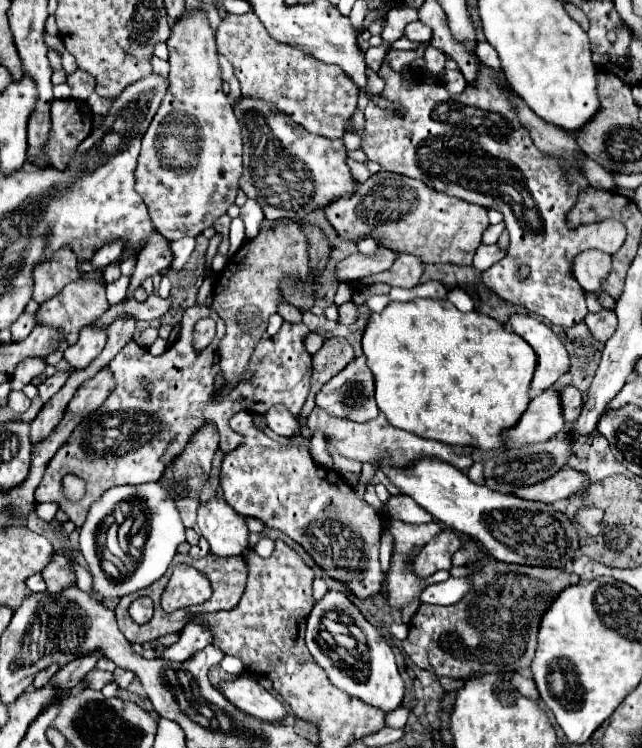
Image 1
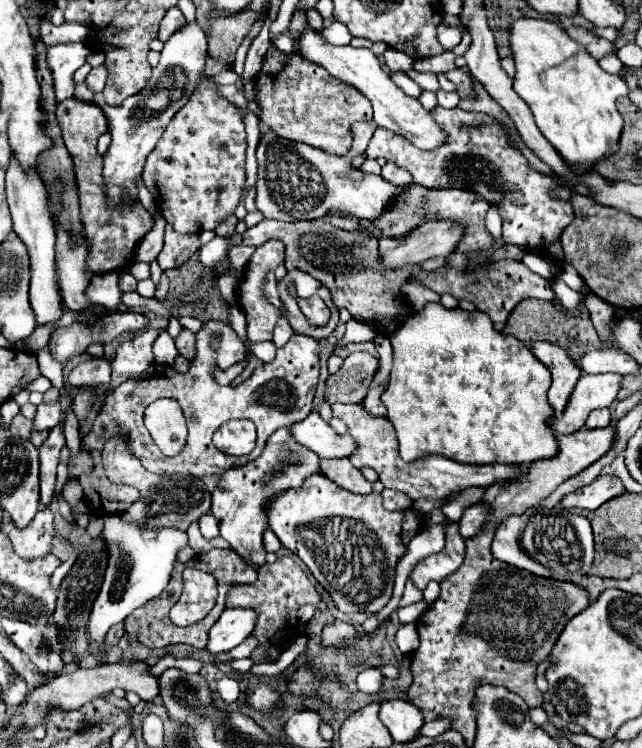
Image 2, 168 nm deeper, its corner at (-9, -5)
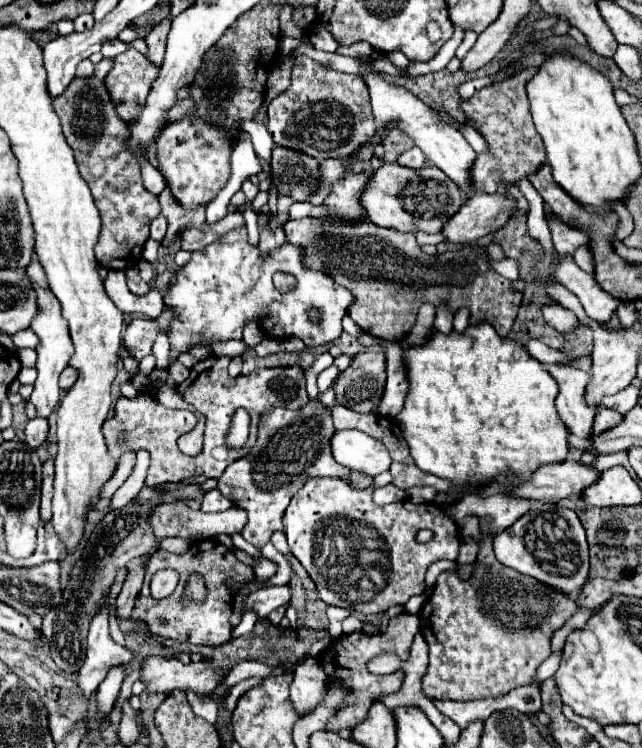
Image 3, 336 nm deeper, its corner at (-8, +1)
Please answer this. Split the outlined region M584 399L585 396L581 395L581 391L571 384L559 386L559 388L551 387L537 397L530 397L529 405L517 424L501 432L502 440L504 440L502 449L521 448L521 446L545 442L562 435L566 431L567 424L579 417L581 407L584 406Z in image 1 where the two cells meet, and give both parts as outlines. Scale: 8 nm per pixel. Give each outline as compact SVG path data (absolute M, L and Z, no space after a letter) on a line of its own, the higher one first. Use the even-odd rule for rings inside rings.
M571 384L559 386L556 390L557 393L560 393L563 419L568 423L572 423L579 417L581 407L584 406L585 396L581 395L581 391L577 390L577 388Z
M551 387L537 397L530 397L529 405L515 426L501 432L503 450L521 448L545 442L562 435L568 422L563 419L560 393Z

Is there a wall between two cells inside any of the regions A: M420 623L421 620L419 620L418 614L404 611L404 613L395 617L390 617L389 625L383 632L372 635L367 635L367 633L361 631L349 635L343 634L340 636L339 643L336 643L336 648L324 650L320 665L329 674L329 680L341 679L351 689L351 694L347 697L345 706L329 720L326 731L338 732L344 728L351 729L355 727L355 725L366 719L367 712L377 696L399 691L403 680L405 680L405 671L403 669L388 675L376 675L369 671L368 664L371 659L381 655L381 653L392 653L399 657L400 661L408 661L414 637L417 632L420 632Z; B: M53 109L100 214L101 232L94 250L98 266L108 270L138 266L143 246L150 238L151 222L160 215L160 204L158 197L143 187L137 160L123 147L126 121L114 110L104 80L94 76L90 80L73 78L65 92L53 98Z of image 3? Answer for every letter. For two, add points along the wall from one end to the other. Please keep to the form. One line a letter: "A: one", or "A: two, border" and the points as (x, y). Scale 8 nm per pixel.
A: one
B: one

